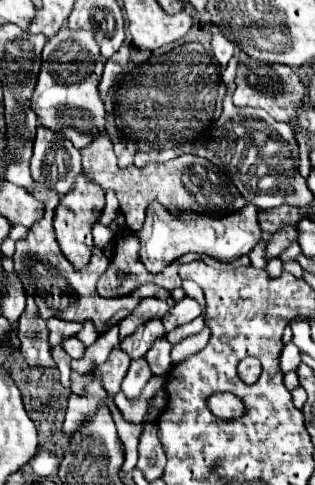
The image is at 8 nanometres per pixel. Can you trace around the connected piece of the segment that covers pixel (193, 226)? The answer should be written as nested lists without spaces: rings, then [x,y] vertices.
[[[154,202],[146,210],[144,226],[138,232],[140,260],[146,266],[146,270],[152,274],[158,274],[162,268],[176,262],[180,256],[184,256],[188,252],[208,254],[220,262],[232,262],[232,260],[248,254],[262,240],[258,212],[260,210],[254,204],[246,204],[242,210],[232,212],[224,218],[214,218],[208,214],[196,214],[196,212],[182,212],[176,218],[164,206]]]

